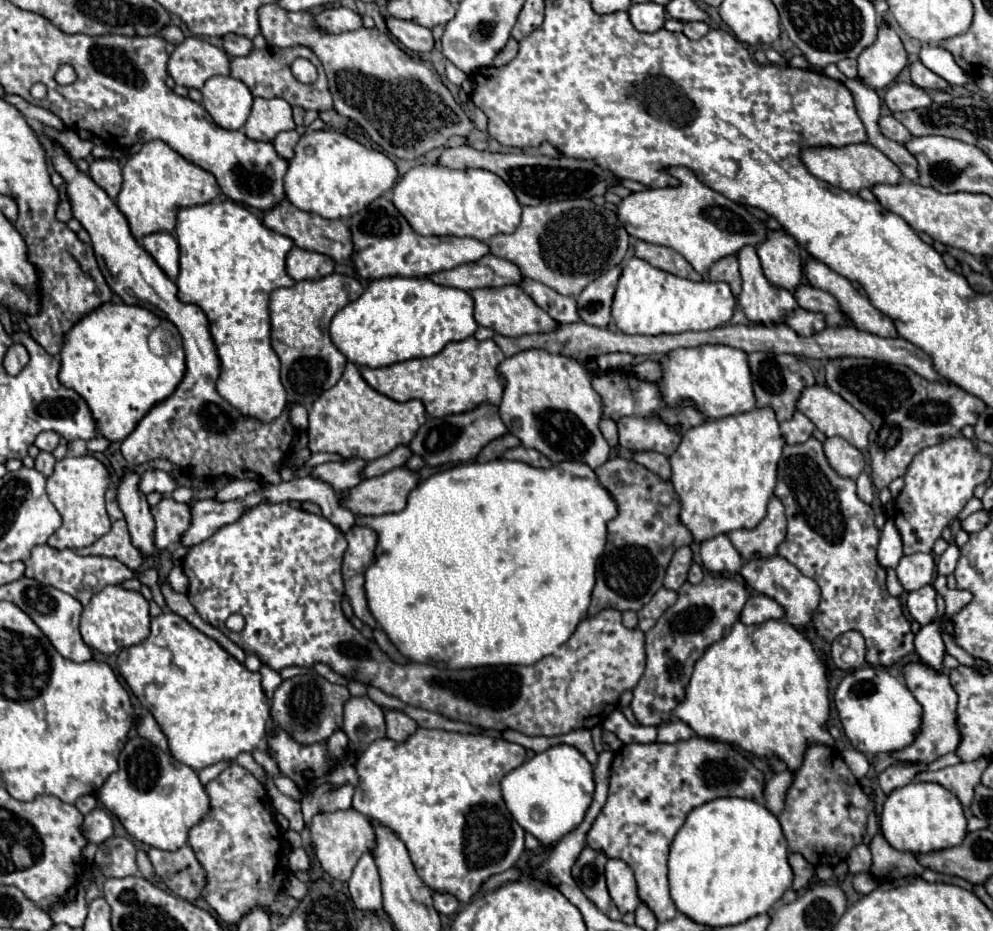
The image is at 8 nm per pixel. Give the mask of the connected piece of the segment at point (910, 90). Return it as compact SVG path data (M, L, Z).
M894 83L888 87L884 103L892 113L896 113L896 111L912 111L912 109L928 107L932 105L932 97L924 89L912 83Z

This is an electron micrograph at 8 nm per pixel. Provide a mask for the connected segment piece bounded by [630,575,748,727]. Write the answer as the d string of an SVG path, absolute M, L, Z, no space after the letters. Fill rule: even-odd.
M706 575L698 585L684 583L678 589L678 601L668 607L656 627L646 631L646 671L634 689L630 703L640 725L662 725L672 719L672 709L684 699L684 687L702 653L722 639L740 617L748 591L744 585L724 575Z

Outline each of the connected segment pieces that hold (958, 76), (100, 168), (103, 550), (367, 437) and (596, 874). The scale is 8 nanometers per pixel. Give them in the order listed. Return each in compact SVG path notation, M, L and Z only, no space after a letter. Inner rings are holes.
M924 45L924 47L920 49L920 61L922 61L930 71L934 71L934 73L940 75L942 79L946 79L950 85L968 85L968 83L974 81L968 73L964 73L964 71L956 65L952 53L948 53L946 49L942 49L942 47L938 47L938 45Z
M94 159L90 163L90 171L88 171L90 179L106 191L106 195L110 199L114 199L120 193L122 187L122 169L114 159Z
M124 519L112 523L112 529L106 535L102 535L96 543L78 549L76 553L78 555L112 557L112 559L118 559L120 563L124 563L132 571L136 571L144 561L142 553L130 541L130 533L128 533L128 527L126 527Z
M348 363L340 381L324 391L310 409L308 427L308 447L312 453L338 453L344 459L360 457L364 461L374 461L398 445L408 445L416 435L418 427L424 425L426 411L422 401L398 403L378 391L374 391L360 375L354 363Z
M584 847L584 851L580 853L580 857L576 859L572 867L572 877L576 885L600 911L606 911L612 901L606 889L606 879L604 879L606 861L608 857L602 851Z

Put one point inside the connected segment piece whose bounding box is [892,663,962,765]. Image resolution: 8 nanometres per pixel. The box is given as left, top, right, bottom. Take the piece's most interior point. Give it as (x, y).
(939, 735)

